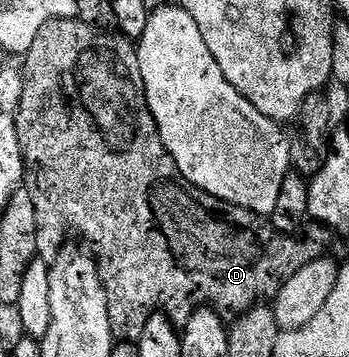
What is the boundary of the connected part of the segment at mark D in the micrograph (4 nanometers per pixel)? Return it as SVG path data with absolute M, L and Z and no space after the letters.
M78 18L47 21L43 29L36 34L30 51L23 56L25 62L21 80L23 93L17 110L17 132L19 149L25 162L27 190L35 205L38 252L44 253L48 247L60 252L64 248L65 234L68 231L82 235L93 246L93 255L97 258L94 259L95 266L99 268L99 277L103 281L110 302L111 329L113 335L121 341L140 339L147 321L158 309L168 309L174 316L185 317L194 309L210 307L226 323L233 323L254 307L276 299L282 285L291 277L295 277L295 273L299 273L303 265L311 265L311 261L322 258L328 252L325 250L329 247L329 239L331 240L330 232L320 225L309 225L296 235L283 235L280 231L276 231L272 222L266 221L255 212L222 203L221 200L203 193L198 187L188 183L179 173L175 161L169 155L169 150L163 145L155 117L149 111L134 44L120 34L104 35L97 30L99 29L94 29Z

